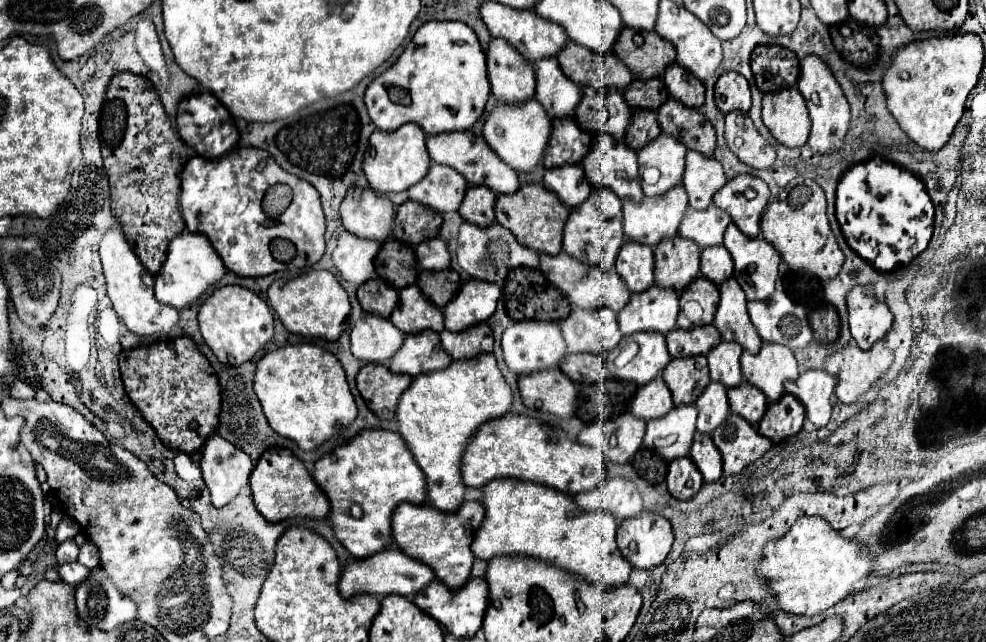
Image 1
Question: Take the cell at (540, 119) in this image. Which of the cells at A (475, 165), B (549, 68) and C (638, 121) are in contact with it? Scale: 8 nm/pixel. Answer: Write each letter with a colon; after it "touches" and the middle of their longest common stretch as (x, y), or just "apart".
A: touches (498, 154)
B: touches (543, 107)
C: apart

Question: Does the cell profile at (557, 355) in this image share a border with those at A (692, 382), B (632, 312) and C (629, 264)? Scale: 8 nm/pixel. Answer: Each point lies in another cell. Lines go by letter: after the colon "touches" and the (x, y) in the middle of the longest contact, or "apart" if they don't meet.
A: apart
B: apart
C: apart

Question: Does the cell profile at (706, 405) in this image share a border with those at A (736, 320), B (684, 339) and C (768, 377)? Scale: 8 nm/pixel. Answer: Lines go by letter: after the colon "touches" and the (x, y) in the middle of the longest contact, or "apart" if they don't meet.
A: apart
B: apart
C: apart

